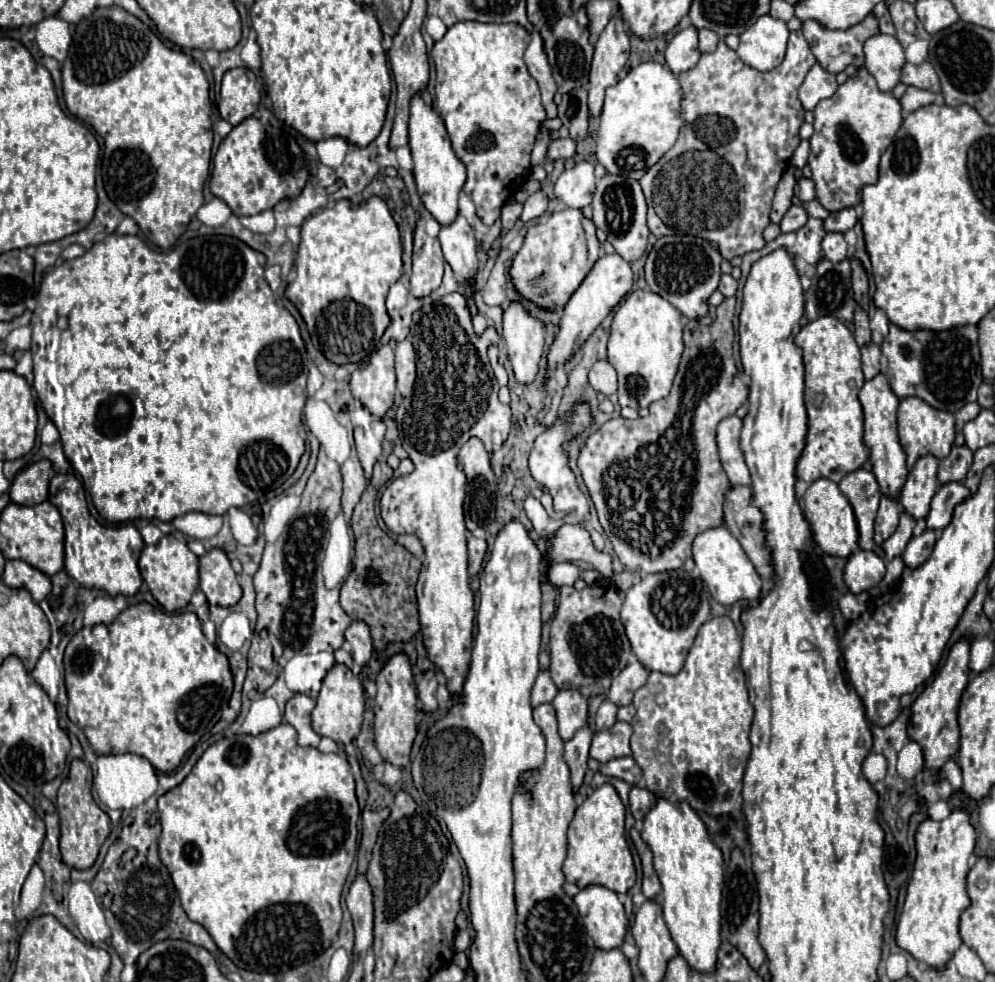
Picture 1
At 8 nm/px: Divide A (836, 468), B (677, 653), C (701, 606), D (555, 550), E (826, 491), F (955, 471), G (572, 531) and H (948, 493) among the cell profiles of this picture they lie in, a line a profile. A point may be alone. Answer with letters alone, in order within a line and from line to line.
A
B C
D G
E
F
H

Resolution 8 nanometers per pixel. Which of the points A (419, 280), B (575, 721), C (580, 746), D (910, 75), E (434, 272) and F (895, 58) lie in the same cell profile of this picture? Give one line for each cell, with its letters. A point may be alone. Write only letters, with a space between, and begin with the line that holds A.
A E
B
C
D
F

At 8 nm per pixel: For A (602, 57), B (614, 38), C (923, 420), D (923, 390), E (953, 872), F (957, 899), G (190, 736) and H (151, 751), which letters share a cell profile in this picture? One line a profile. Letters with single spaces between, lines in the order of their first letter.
A B
C
D
E F
G H

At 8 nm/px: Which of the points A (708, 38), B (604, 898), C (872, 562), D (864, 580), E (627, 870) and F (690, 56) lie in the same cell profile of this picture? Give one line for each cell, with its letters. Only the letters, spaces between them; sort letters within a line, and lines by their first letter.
A
B
C D
E
F

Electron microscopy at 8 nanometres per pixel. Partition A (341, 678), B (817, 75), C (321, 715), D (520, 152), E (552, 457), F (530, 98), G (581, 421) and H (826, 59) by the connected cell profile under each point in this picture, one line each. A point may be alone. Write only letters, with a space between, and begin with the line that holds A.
A C
B
D F
E G
H

